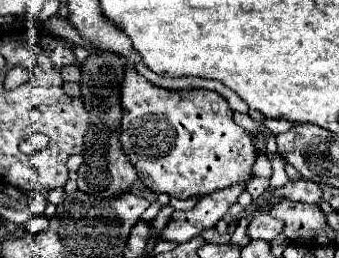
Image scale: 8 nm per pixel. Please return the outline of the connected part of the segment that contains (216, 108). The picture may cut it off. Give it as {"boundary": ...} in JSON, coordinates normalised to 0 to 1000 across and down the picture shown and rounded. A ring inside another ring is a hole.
{"boundary":[[[375,264],[369,310],[357,326],[357,419],[369,434],[369,457],[381,457],[357,473],[363,581],[404,651],[416,705],[440,736],[463,752],[493,744],[499,760],[552,775],[569,760],[622,752],[664,721],[729,698],[740,682],[740,643],[758,612],[746,535],[735,512],[723,512],[711,488],[687,473],[681,419],[652,364],[593,341],[575,349],[469,341],[451,333],[440,310],[428,310],[398,264]]]}

